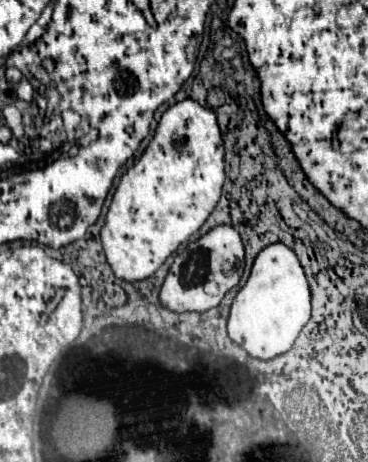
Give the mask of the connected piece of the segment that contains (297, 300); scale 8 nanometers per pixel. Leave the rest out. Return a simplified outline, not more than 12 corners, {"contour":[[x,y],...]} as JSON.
{"contour":[[265,247],[231,305],[229,337],[255,359],[293,347],[309,283]]}

